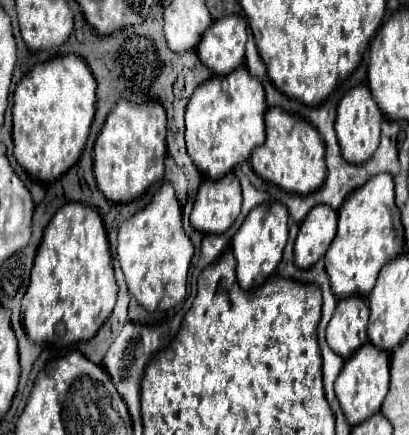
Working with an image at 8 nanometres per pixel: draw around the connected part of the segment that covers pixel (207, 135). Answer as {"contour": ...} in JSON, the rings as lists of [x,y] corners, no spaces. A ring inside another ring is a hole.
{"contour":[[[245,66],[235,68],[227,76],[213,76],[211,80],[197,86],[193,92],[187,114],[185,114],[185,142],[187,152],[195,166],[211,180],[223,178],[223,174],[231,172],[237,164],[245,162],[251,156],[251,150],[263,144],[265,138],[265,92],[257,78],[249,74]]]}

